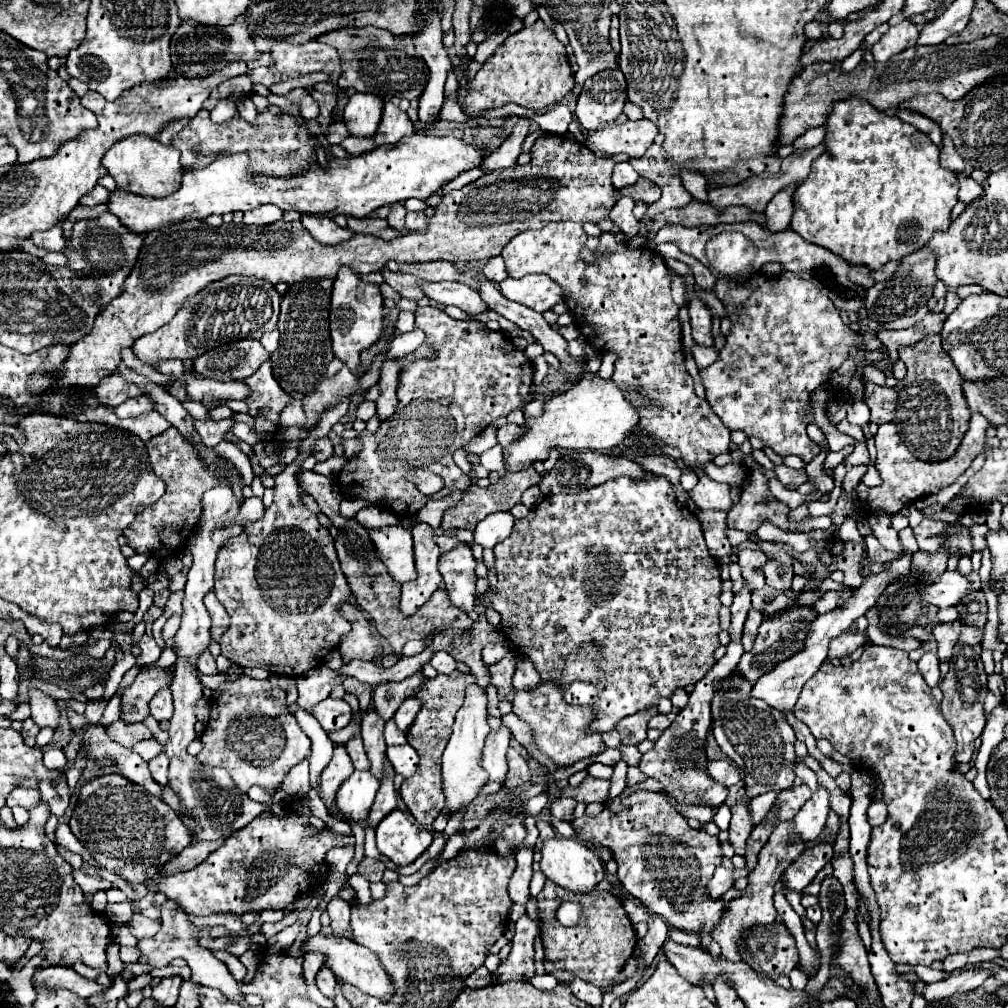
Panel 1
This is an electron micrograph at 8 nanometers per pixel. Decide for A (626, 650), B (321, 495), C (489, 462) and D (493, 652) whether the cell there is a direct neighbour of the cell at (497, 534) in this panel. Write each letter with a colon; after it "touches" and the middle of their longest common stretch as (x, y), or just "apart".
A: touches (508, 534)
B: apart
C: apart
D: apart

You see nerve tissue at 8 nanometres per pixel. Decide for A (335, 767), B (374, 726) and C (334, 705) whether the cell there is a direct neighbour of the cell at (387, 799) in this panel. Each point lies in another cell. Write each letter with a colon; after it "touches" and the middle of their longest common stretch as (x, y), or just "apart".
A: apart
B: touches (384, 770)
C: apart

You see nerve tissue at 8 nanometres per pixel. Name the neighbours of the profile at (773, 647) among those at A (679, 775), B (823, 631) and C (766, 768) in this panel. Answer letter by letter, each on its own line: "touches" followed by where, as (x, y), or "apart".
A: touches (738, 662)
B: touches (788, 656)
C: touches (743, 678)

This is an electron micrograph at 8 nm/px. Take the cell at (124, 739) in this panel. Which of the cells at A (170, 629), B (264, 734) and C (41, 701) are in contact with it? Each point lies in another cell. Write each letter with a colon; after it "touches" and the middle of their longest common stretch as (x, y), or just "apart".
A: apart
B: apart
C: apart

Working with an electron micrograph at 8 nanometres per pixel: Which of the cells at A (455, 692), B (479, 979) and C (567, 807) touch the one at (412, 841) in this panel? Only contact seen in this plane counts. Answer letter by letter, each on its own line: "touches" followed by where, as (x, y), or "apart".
A: touches (421, 824)
B: apart
C: apart

